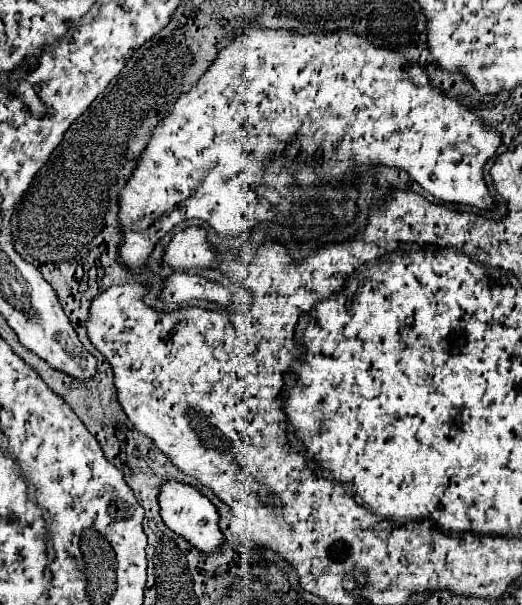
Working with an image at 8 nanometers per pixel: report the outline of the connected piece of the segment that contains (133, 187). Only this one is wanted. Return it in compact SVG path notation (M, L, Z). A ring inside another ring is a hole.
M248 28L248 30L246 30L246 32L244 32L244 34L242 34L242 36L238 36L238 38L236 38L236 40L234 40L234 42L232 42L232 44L230 44L230 46L228 46L228 48L224 48L224 50L222 50L222 52L220 52L220 56L216 56L216 60L214 60L214 64L212 64L212 66L210 66L210 68L208 68L208 72L206 72L206 74L204 74L204 76L202 76L202 78L200 78L200 82L198 82L198 84L196 84L196 88L192 88L192 90L190 90L190 92L188 92L188 94L184 94L184 96L182 96L182 98L180 98L180 100L176 100L176 104L174 104L174 110L172 110L172 112L170 112L170 114L168 114L168 116L166 116L166 118L164 118L164 122L162 122L162 124L160 124L160 128L156 128L156 130L154 130L154 136L152 136L152 140L150 140L150 142L148 142L148 146L146 146L146 150L144 150L144 154L142 154L142 156L140 156L140 160L138 160L138 166L136 166L136 172L134 172L134 174L132 174L132 178L130 178L130 180L128 180L128 182L126 182L126 186L124 186L124 192L120 192L120 220L122 220L122 228L124 228L124 244L122 244L122 250L120 250L120 256L122 256L122 260L124 260L124 262L126 262L126 264L128 264L128 266L130 266L130 268L132 268L132 270L134 270L134 272L140 272L140 270L142 270L142 268L144 268L144 264L146 264L146 260L148 260L148 254L150 254L150 252L152 252L152 248L154 248L154 244L156 244L156 242L158 242L158 240L160 240L160 236L164 236L164 234L166 234L166 232L170 232L170 230L172 230L172 228L174 228L174 226L176 226L176 224L180 224L180 222L184 222L184 220L188 220L188 218L202 218L202 220L204 220L204 222L208 222L208 224L210 224L210 226L212 226L212 228L216 228L216 232L220 232L220 236L238 236L238 234L242 234L242 232L248 232L248 230L250 230L250 228L252 228L252 226L256 226L256 224L260 224L260 222L262 222L262 220L274 220L274 218L282 218L282 216L284 216L284 214L282 214L282 210L280 210L280 208L278 208L278 206L272 206L272 202L270 202L270 200L268 200L268 198L264 198L264 196L260 196L260 198L258 198L258 188L260 188L260 186L262 186L262 184L264 184L264 182L266 182L266 184L274 184L274 186L276 186L276 188L278 188L278 192L280 192L280 196L282 196L282 198L286 198L286 200L290 200L290 202L294 202L294 204L300 204L300 202L302 202L302 200L316 200L316 202L324 202L324 200L328 200L328 198L342 198L342 192L338 192L338 190L332 190L332 188L330 188L330 186L326 186L326 184L324 184L324 182L322 182L322 178L326 178L326 180L328 180L328 182L340 182L340 180L342 180L342 178L344 178L344 176L346 176L346 174L348 174L348 172L352 172L352 170L354 170L354 168L356 168L356 166L368 166L368 164L386 164L386 166L394 166L394 168L404 168L404 170L406 170L406 172L408 172L408 174L410 174L410 176L412 176L412 178L414 178L414 180L416 180L416 182L418 182L418 184L420 184L420 186L422 186L422 188L424 188L424 190L428 190L428 192L430 192L430 194L432 194L432 196L436 196L436 198L438 198L438 200L444 200L444 202L458 202L458 204L470 204L470 206L478 206L478 208L490 208L490 206L492 206L492 204L494 204L494 198L492 198L492 196L490 196L490 194L488 194L488 188L486 188L486 184L484 184L484 178L482 178L482 168L484 168L484 164L486 164L486 160L488 160L488 158L490 158L490 156L492 156L492 154L494 154L494 152L496 152L496 148L498 148L498 146L500 146L500 132L496 132L496 130L492 130L492 128L488 128L488 126L482 126L482 124L480 124L480 120L478 120L478 118L476 118L476 116L474 116L474 114L472 114L472 112L470 112L470 110L466 110L466 108L464 108L464 106L460 106L460 102L456 102L456 100L450 100L450 98L446 98L446 96L444 96L444 94L442 94L442 92L440 92L440 90L436 90L436 88L432 88L432 84L430 84L430 82L428 82L428 76L426 76L426 74L424 74L424 70L422 70L422 68L420 68L420 66L418 66L418 64L408 64L408 60L404 60L404 58L402 58L402 56L396 56L396 52L388 52L388 50L380 50L380 48L376 48L376 46L374 46L374 44L370 44L370 42L368 42L368 40L364 40L364 38L360 38L360 36L356 36L356 34L352 34L352 32L348 32L348 30L344 30L344 32L334 32L334 34L310 34L310 36L302 36L302 34L292 34L292 32L286 32L286 30L260 30L260 28ZM298 160L308 160L308 164L318 164L318 174L320 174L320 176L322 176L322 178L320 178L320 176L318 176L318 174L316 174L316 172L314 172L314 168L312 168L312 166L300 166L300 163L298 163Z

